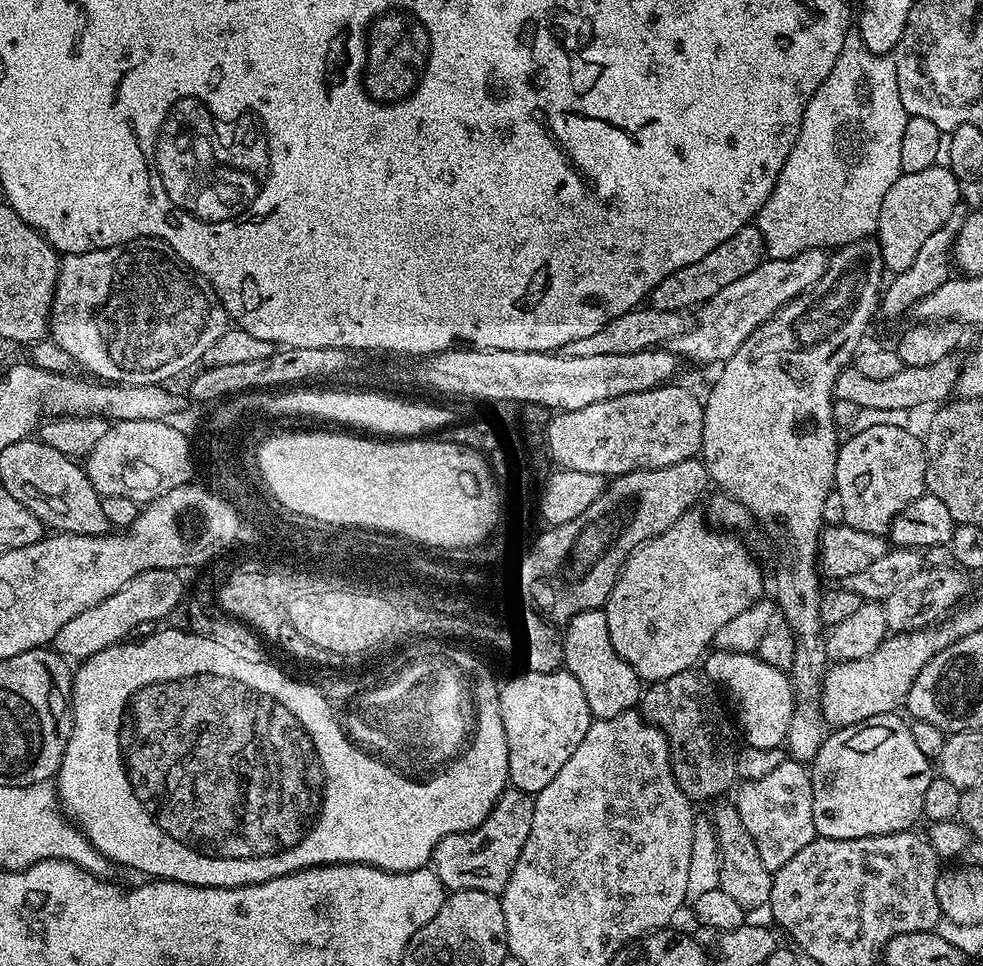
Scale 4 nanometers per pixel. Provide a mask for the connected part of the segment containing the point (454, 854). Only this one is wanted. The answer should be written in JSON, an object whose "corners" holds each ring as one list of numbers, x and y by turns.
{"corners":[[503,806,492,809,492,813,472,832,450,834,438,842,432,851,431,871,436,873,449,893,462,890,482,890,499,894,516,865,516,856,528,837,528,820,511,820]]}

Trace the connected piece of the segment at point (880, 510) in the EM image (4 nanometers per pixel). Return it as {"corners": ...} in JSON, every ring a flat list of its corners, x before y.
{"corners":[[870,426,870,430,852,432,849,437,836,454,834,490,842,498,843,523,854,530,887,533,892,519,910,502,925,495,921,437,898,426]]}

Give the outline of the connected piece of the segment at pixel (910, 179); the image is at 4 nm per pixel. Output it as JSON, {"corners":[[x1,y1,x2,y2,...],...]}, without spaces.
{"corners":[[932,165,918,174,901,173,887,191,877,220,877,237,880,241,885,269,898,273,910,268,918,249,935,230,949,223,960,198,961,181,945,165]]}

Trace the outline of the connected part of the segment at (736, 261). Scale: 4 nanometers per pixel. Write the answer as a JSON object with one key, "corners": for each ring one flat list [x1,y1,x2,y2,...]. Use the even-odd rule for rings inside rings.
{"corners":[[749,222,734,233,726,242,714,246,706,258,698,258,698,262,690,262,690,266,682,266,674,270,658,286,654,286,650,293,651,307,657,308,659,312,687,313,687,308,695,309,705,304,718,290,730,286,730,282,738,282,738,278,746,278,750,270,754,270,766,259,764,251,764,235,760,233,755,223]]}

